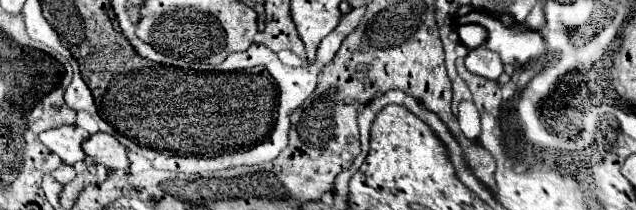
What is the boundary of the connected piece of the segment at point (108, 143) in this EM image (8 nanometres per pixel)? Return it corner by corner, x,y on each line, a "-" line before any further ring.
95,133
83,143
85,155
93,157
93,163
101,163
107,169
123,169
121,161
127,161
127,171
129,171
129,159
127,159
127,149
109,133

